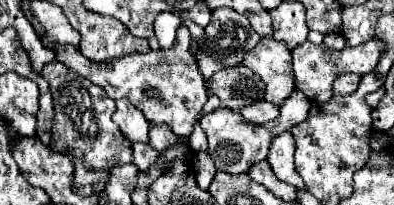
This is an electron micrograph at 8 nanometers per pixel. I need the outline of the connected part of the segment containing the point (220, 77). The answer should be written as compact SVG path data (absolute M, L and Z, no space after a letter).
M239 64L217 72L211 78L207 92L217 94L223 106L239 110L241 106L249 106L253 102L263 100L263 82L255 72Z

